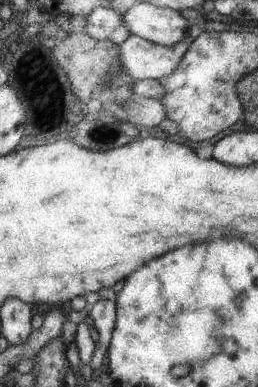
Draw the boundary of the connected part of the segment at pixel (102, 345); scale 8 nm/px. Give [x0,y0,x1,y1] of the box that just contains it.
[89,298,118,371]

